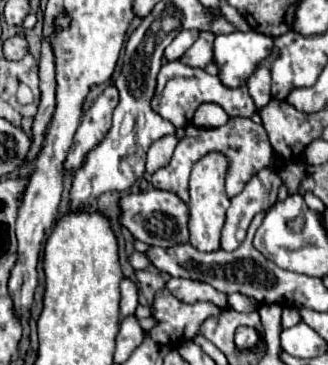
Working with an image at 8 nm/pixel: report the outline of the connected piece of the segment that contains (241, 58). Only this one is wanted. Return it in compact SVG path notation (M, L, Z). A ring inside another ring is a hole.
M236 31L220 35L214 41L214 63L220 67L220 81L228 87L240 87L248 81L256 65L268 57L272 37L256 31Z

